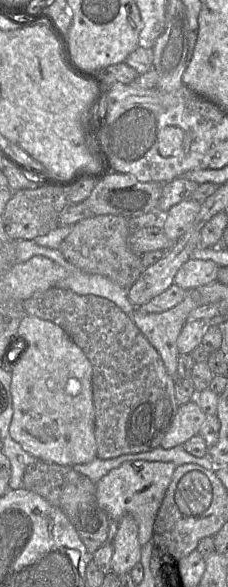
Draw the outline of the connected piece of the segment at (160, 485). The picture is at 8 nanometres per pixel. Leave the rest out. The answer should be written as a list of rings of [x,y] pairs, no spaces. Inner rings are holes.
[[[129,461],[110,470],[96,482],[97,503],[113,520],[132,516],[138,525],[141,546],[153,537],[154,523],[177,465],[163,461]]]

